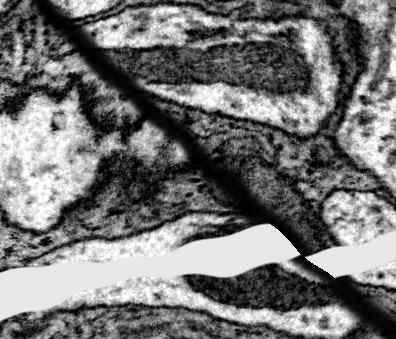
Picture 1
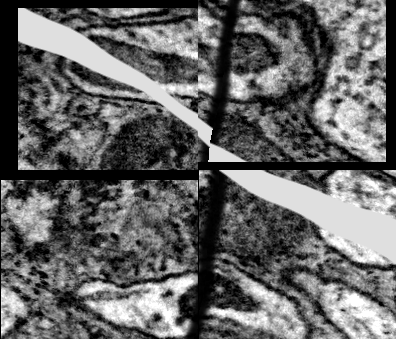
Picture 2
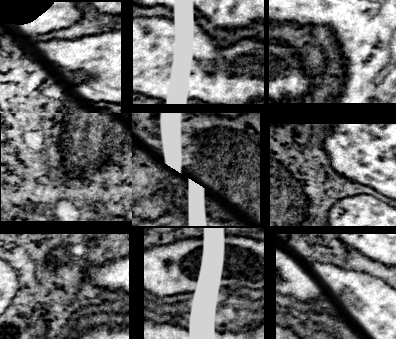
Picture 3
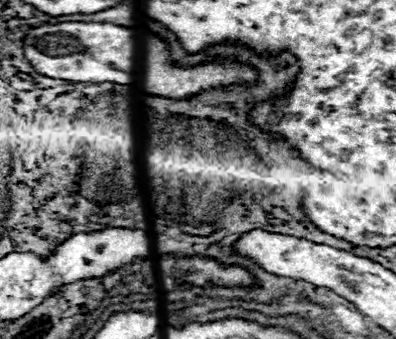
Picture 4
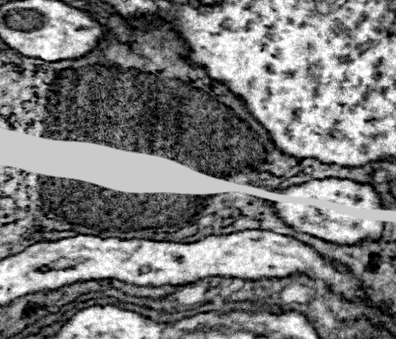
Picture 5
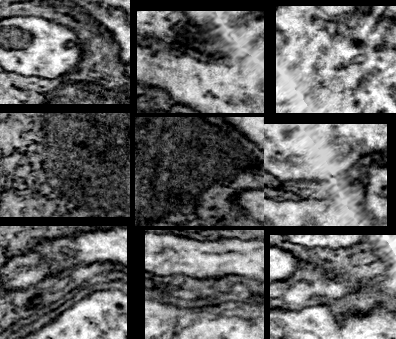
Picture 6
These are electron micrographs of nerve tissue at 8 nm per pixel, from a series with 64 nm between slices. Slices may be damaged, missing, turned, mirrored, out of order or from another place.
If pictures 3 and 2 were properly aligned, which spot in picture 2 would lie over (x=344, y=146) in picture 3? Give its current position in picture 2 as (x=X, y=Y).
(x=315, y=107)

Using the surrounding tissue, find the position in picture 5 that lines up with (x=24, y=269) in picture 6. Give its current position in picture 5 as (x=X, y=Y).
(x=23, y=273)

